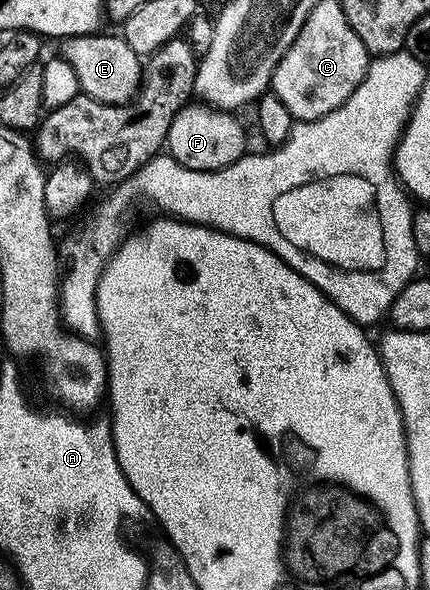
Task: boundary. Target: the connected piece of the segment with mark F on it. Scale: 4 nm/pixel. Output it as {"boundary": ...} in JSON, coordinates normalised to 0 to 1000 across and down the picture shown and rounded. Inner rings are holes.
{"boundary":[[[447,173],[426,180],[421,186],[414,186],[393,214],[384,246],[388,259],[423,283],[444,285],[447,290],[502,290],[537,281],[549,271],[570,266],[572,261],[570,212],[558,210],[547,200],[551,198],[533,188],[502,186],[477,176]]]}

